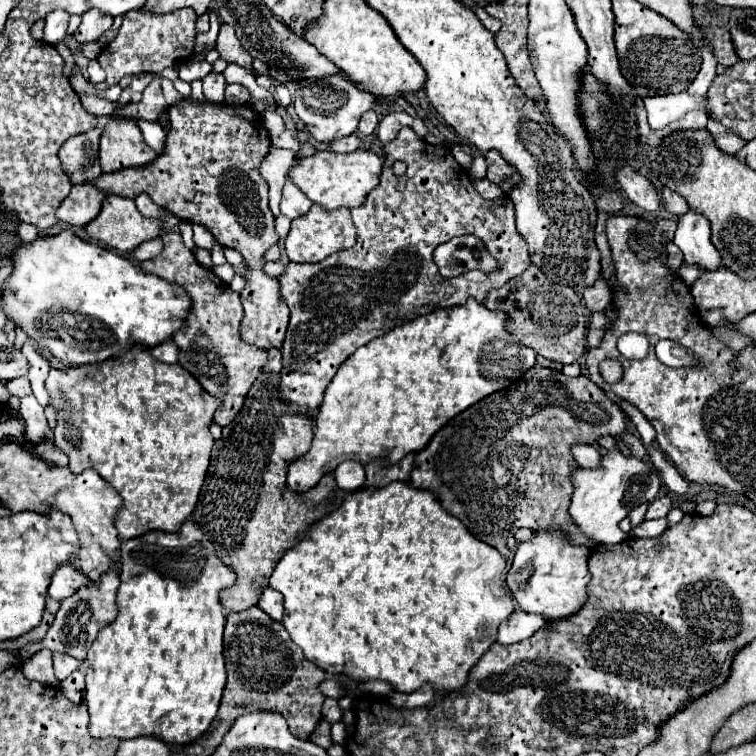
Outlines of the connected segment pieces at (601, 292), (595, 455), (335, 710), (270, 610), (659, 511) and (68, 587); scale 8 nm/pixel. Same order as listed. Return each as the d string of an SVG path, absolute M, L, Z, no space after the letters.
M602 277L596 281L594 287L584 291L584 303L592 313L606 309L606 283Z
M574 445L572 457L580 467L596 467L596 463L600 463L600 453L592 445Z
M326 697L322 706L323 717L331 724L341 721L343 712L339 707L338 700Z
M266 589L258 601L258 607L268 613L274 621L282 621L282 615L284 615L284 597L274 591L274 589Z
M670 497L654 499L654 501L648 505L648 511L646 511L644 519L660 519L660 517L666 517L666 513L670 511L672 505L674 505L674 499L670 499Z
M64 565L52 577L48 595L56 601L62 601L66 597L72 597L84 585L88 585L88 579L84 575L80 575L80 571L76 571L72 565Z

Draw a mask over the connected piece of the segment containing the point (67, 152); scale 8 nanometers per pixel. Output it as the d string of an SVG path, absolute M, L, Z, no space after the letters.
M90 129L88 133L76 135L68 139L58 153L58 159L62 163L62 169L70 177L70 181L76 183L92 183L102 175L100 163L98 163L98 141L100 141L100 129Z

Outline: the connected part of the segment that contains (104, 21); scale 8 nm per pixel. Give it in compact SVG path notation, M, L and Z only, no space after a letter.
M90 9L86 13L82 13L82 23L74 33L74 39L78 43L90 43L96 41L104 31L108 31L114 23L112 15L106 15L98 9Z

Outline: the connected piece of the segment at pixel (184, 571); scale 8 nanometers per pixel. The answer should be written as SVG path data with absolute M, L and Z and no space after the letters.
M190 519L180 527L178 533L146 533L142 537L130 539L130 541L122 541L122 549L120 549L120 563L122 563L122 571L120 571L120 589L118 589L118 607L120 607L120 615L116 617L116 623L110 623L108 627L104 627L104 631L100 631L100 635L96 637L96 643L92 643L92 647L88 649L88 669L86 669L86 707L90 713L90 723L88 723L88 731L90 737L94 739L104 739L104 737L116 737L116 739L136 739L142 735L150 735L156 737L164 743L172 745L188 745L194 739L198 739L212 723L212 719L216 717L218 705L220 705L220 695L224 691L224 655L222 655L222 631L226 625L226 617L220 605L220 591L224 587L232 587L236 581L236 575L230 567L226 567L224 563L220 563L220 559L214 553L214 545L210 543L208 535Z

